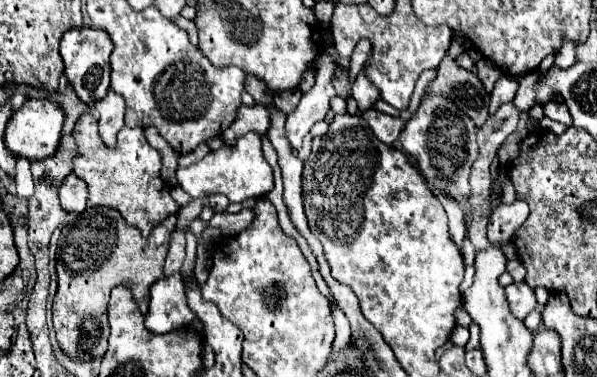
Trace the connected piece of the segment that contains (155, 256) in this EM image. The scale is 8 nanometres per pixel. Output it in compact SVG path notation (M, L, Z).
M87 206L83 214L79 214L73 222L69 222L63 228L63 234L59 238L57 248L57 278L59 278L59 290L53 298L53 324L57 330L57 340L65 354L73 360L91 360L91 358L103 358L107 348L107 320L105 320L105 300L109 300L109 294L115 286L123 284L129 286L133 292L139 310L149 310L149 288L153 282L163 278L163 264L169 250L169 238L175 228L177 216L165 218L149 238L143 238L141 232L121 218L121 214L113 208L101 208L101 206Z

